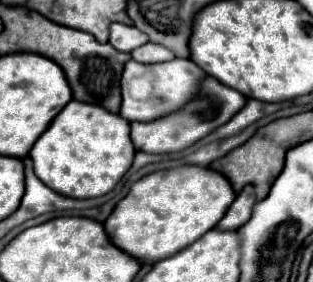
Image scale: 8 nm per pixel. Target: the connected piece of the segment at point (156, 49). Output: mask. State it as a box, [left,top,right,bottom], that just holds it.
[131,42,175,64]

